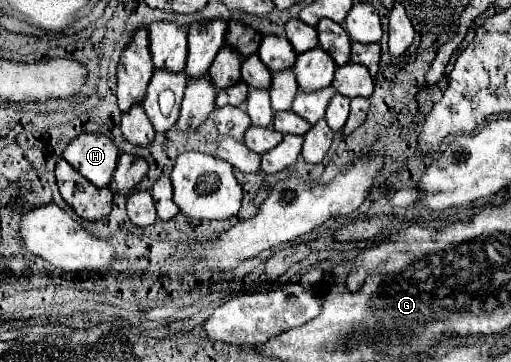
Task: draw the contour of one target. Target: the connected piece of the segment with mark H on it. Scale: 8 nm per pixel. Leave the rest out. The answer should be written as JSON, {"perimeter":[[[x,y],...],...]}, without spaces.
{"perimeter":[[[81,134],[65,148],[63,158],[75,170],[79,170],[83,178],[87,178],[97,188],[103,188],[113,178],[119,150],[103,134]]]}

